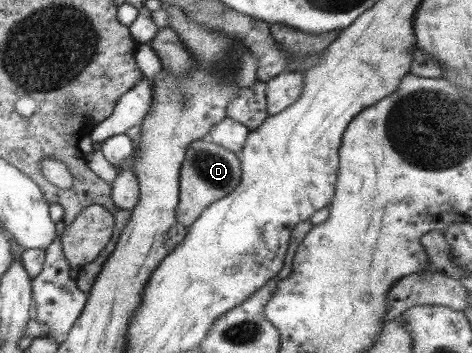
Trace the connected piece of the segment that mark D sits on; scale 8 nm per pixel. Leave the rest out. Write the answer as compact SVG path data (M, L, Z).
M199 139L187 146L178 178L178 203L175 211L177 224L187 229L208 204L222 199L233 191L240 181L239 156L220 148L208 139Z

